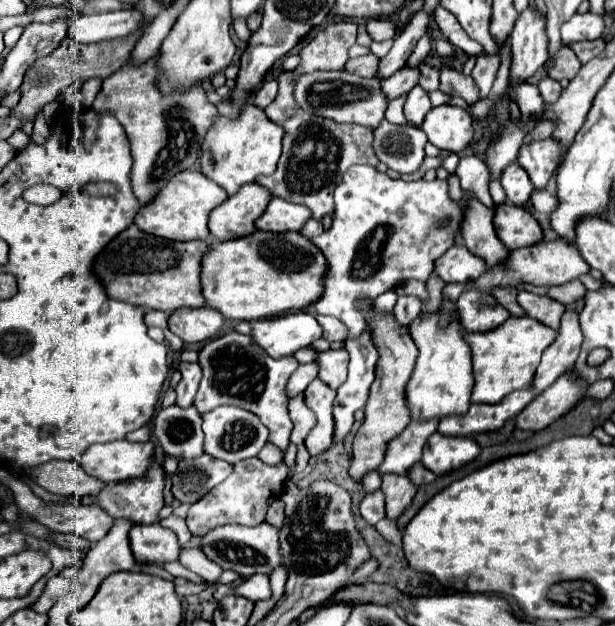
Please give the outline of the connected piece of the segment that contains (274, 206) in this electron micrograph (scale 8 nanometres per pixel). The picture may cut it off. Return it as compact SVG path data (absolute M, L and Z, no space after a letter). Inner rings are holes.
M273 198L267 210L255 222L255 230L291 232L291 230L299 230L309 218L311 214L307 212L307 208L299 204L291 204L283 198Z

